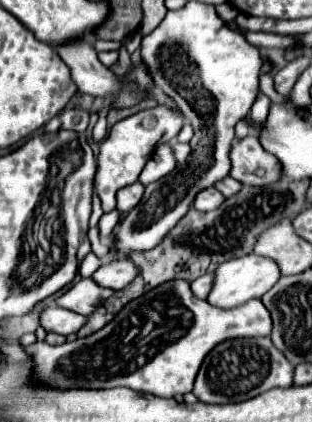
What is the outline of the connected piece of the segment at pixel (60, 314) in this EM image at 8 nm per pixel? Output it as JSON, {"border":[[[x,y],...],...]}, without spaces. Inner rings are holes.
{"border":[[[47,307],[43,309],[41,317],[39,317],[39,325],[49,333],[59,333],[59,335],[71,335],[75,333],[75,329],[79,329],[79,325],[83,325],[83,321],[87,321],[87,317],[67,311],[63,307]]]}

